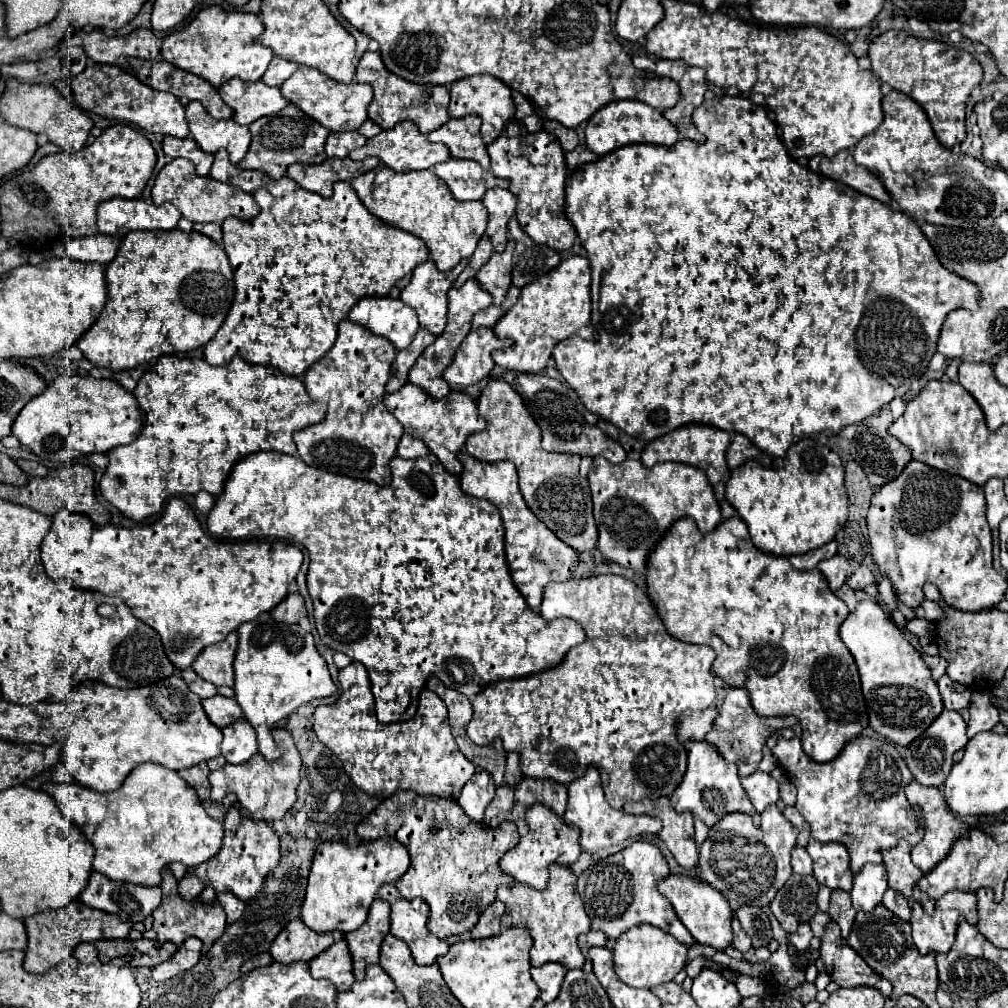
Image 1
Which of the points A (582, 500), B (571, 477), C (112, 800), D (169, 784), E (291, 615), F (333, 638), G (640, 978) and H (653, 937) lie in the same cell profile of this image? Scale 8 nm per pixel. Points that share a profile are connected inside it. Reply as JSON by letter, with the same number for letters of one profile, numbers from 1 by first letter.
{"A":1,"B":1,"C":2,"D":2,"E":3,"F":4,"G":5,"H":5}

